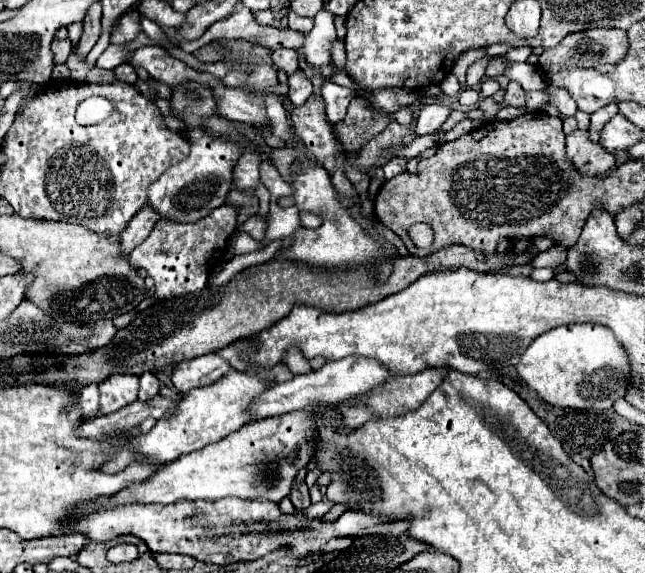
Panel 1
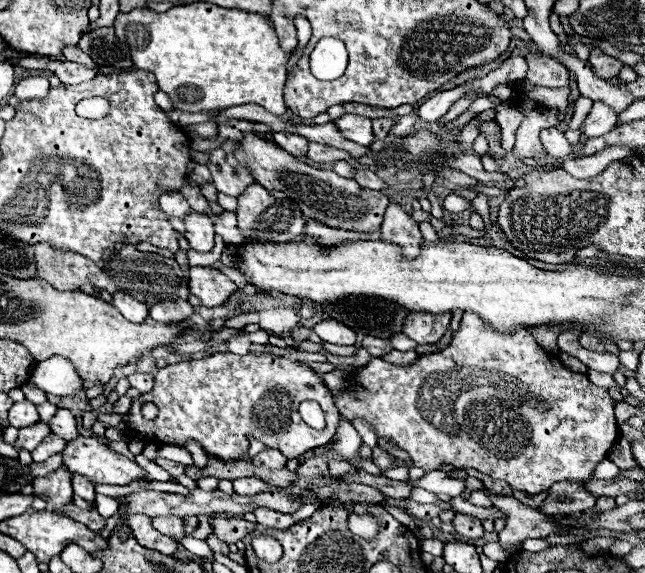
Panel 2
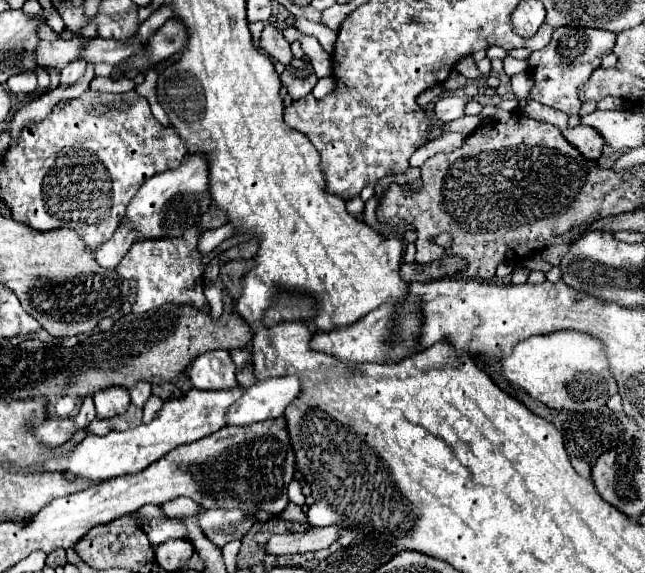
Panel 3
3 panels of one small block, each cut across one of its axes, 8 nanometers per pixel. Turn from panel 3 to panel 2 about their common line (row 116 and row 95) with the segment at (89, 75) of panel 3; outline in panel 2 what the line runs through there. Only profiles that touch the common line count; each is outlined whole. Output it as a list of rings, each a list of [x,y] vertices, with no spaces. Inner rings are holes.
[[[30,76],[30,78],[24,78],[16,84],[14,88],[14,96],[18,100],[34,100],[34,98],[46,98],[48,94],[48,78],[44,76]]]

